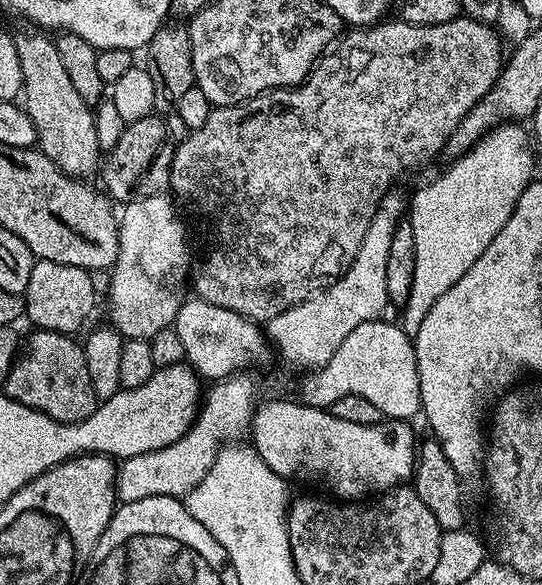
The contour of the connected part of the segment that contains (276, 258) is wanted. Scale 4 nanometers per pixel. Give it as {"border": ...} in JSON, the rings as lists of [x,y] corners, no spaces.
{"border":[[[466,16],[432,26],[409,24],[402,20],[387,21],[380,20],[374,26],[348,29],[319,57],[313,69],[307,73],[307,79],[297,86],[264,90],[262,94],[254,94],[252,98],[246,98],[232,106],[214,107],[209,112],[209,120],[205,120],[201,128],[190,131],[174,147],[171,155],[170,193],[179,202],[192,202],[201,213],[208,214],[211,217],[211,230],[215,233],[215,247],[211,250],[211,258],[205,259],[193,270],[194,297],[209,304],[217,304],[217,308],[229,308],[229,312],[237,312],[256,324],[266,324],[273,316],[281,316],[281,312],[310,298],[328,280],[342,275],[345,264],[350,263],[357,248],[361,248],[361,240],[365,240],[365,232],[369,232],[369,224],[383,197],[392,189],[394,180],[405,169],[421,166],[430,158],[444,153],[449,136],[457,128],[457,124],[461,124],[466,114],[491,90],[499,78],[499,71],[505,65],[501,35],[494,25],[486,22]]]}

